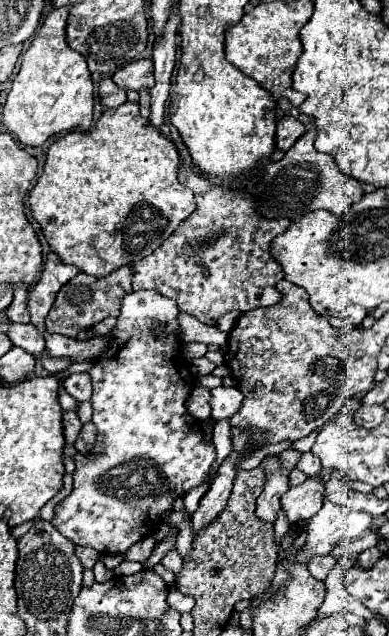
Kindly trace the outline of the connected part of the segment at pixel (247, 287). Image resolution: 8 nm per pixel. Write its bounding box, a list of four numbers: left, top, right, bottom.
[132,165,290,325]

